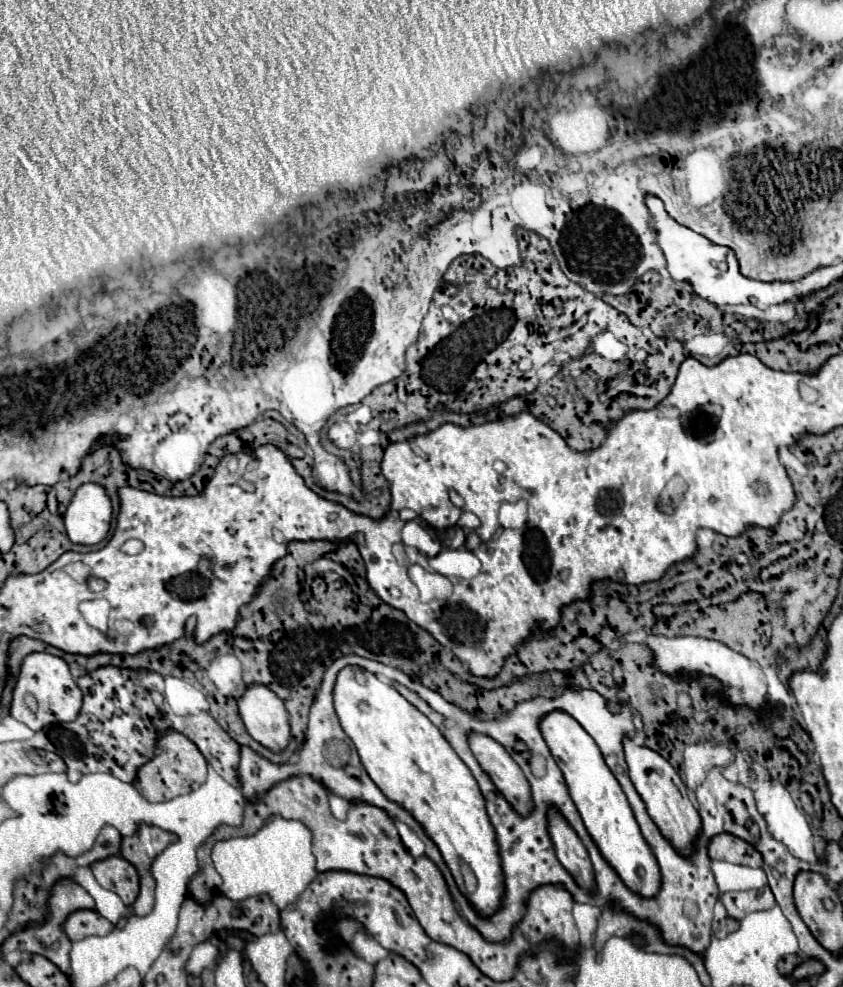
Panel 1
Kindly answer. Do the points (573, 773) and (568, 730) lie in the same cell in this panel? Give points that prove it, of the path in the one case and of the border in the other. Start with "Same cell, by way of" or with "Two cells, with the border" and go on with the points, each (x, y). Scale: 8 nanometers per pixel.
Same cell, by way of (575, 774), (571, 748)

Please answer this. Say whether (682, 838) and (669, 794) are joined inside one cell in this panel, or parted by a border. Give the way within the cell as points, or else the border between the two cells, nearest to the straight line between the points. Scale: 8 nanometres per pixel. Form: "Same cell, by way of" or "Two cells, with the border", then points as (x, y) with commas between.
Same cell, by way of (683, 836)

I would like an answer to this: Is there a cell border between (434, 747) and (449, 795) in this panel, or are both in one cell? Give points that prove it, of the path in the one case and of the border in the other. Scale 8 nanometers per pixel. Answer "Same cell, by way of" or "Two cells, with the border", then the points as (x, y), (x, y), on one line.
Same cell, by way of (438, 773)

